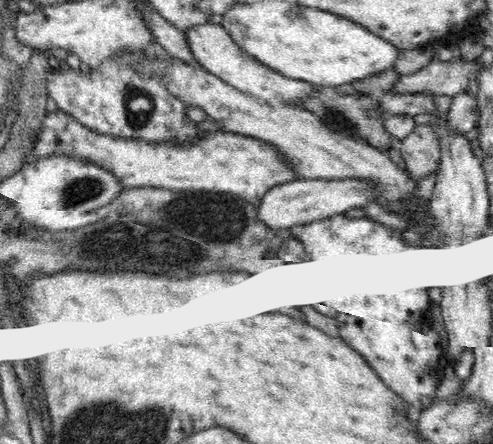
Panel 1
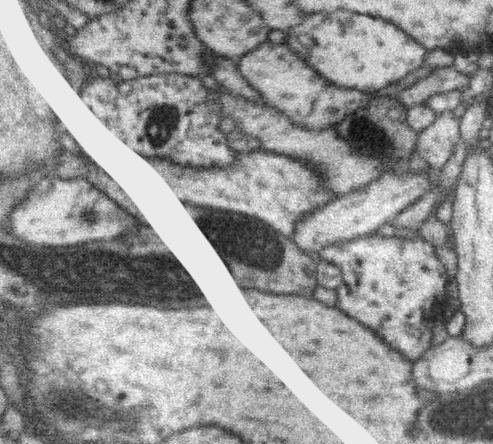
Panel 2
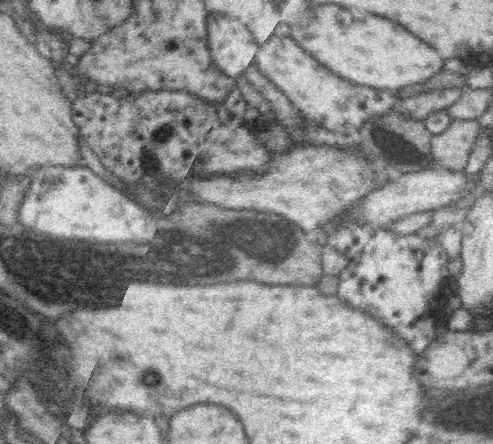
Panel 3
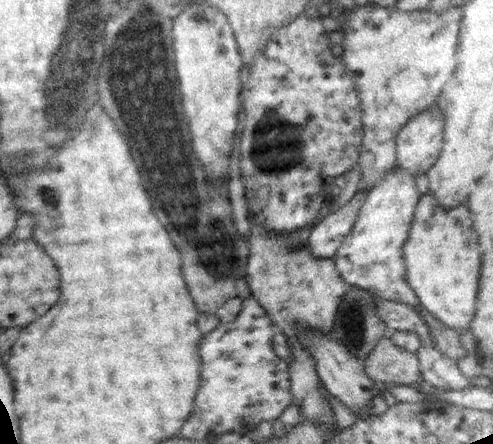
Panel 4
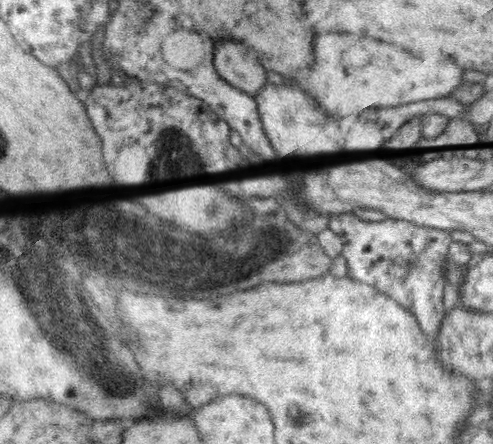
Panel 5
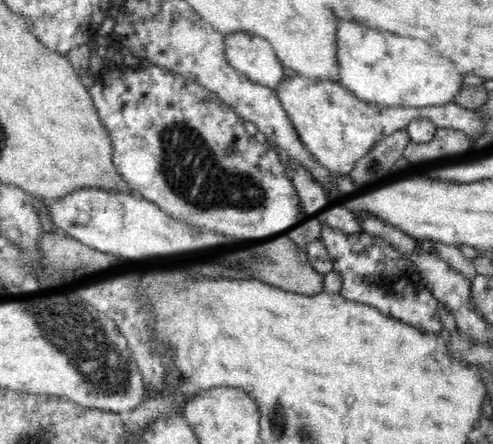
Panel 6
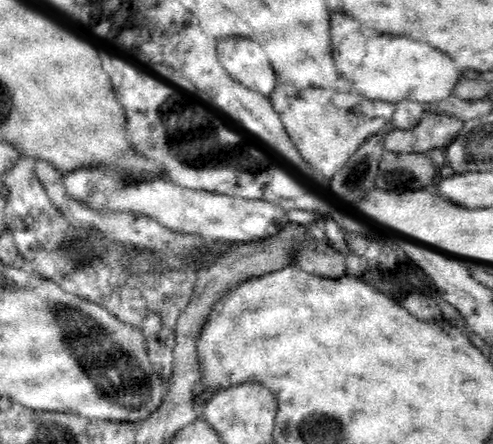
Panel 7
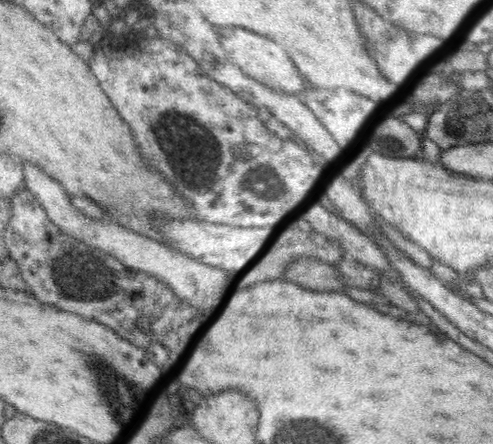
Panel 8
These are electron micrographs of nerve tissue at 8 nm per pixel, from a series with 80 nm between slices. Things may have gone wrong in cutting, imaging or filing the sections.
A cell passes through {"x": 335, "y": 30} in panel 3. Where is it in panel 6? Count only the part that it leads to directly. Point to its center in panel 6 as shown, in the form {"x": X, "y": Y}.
{"x": 377, "y": 68}

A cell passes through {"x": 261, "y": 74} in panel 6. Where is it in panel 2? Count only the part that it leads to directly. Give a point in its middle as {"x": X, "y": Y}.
{"x": 230, "y": 28}

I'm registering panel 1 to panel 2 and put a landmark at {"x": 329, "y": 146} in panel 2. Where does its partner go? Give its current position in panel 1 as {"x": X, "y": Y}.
{"x": 311, "y": 131}

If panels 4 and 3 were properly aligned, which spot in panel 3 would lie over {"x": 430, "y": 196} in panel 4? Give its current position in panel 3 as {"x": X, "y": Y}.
{"x": 305, "y": 32}

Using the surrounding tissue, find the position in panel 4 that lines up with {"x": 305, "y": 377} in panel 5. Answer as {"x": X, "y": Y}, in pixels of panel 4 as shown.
{"x": 104, "y": 329}

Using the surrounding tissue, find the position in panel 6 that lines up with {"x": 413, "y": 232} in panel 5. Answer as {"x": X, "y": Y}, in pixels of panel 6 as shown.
{"x": 403, "y": 242}

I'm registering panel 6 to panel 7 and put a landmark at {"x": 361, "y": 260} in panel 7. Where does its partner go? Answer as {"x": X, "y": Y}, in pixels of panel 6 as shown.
{"x": 346, "y": 273}

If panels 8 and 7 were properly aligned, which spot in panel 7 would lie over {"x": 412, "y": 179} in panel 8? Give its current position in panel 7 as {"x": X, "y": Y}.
{"x": 424, "y": 209}

